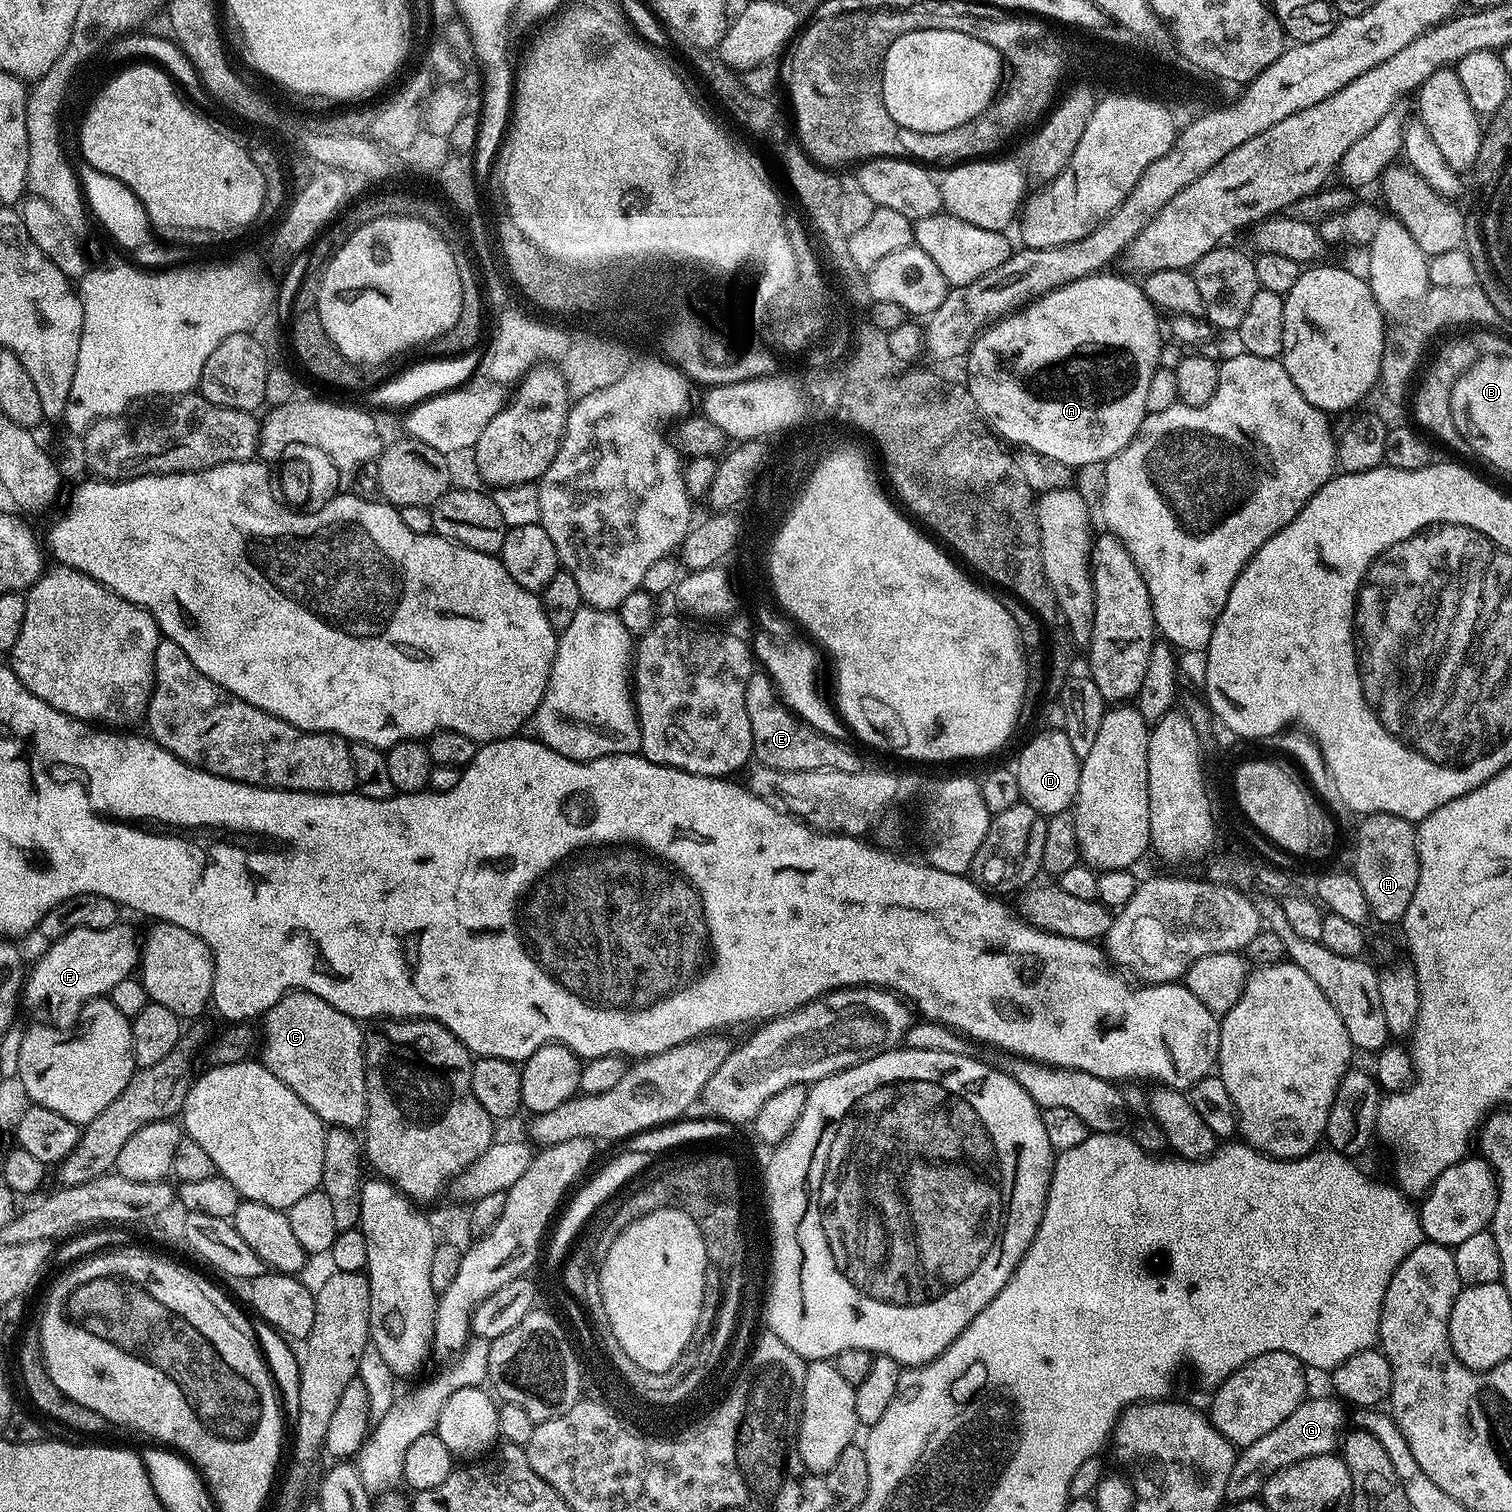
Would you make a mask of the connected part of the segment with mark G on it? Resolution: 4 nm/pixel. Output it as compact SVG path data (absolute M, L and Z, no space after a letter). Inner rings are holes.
M1305 1399L1304 1403L1296 1407L1294 1414L1286 1418L1286 1422L1274 1426L1270 1434L1262 1434L1258 1442L1240 1448L1234 1462L1234 1470L1230 1470L1230 1482L1226 1482L1225 1501L1231 1505L1241 1504L1244 1500L1255 1500L1263 1493L1264 1483L1275 1472L1281 1472L1284 1468L1294 1466L1294 1462L1302 1462L1306 1458L1335 1453L1342 1434L1340 1427L1343 1426L1344 1420L1346 1424L1346 1412L1344 1414L1339 1408L1341 1405L1336 1404L1331 1404L1328 1400Z

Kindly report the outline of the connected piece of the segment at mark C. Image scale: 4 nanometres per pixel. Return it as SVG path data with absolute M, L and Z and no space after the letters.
M297 990L289 992L271 1010L264 1013L262 1023L265 1026L265 1034L262 1034L262 1063L278 1079L286 1082L286 1086L290 1086L290 1090L294 1090L294 1094L298 1094L298 1098L302 1098L302 1102L306 1102L306 1106L314 1110L314 1114L325 1126L359 1129L368 1118L368 1095L364 1064L365 1029L358 1021L342 1014L342 1010L334 1010L330 1002L309 992Z

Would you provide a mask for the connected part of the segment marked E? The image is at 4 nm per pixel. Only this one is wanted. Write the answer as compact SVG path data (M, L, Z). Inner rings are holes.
M764 670L753 671L750 682L746 682L746 714L750 714L752 731L752 750L755 759L765 768L786 770L787 772L805 772L806 770L842 770L843 772L861 771L860 756L847 743L828 737L824 733L804 723L783 703L777 695L775 684Z

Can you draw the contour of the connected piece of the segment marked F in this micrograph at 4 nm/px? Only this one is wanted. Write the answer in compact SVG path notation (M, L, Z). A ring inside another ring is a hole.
M117 922L106 930L74 930L62 938L51 941L48 949L40 956L36 965L31 965L22 989L22 1004L37 1020L40 1026L47 1026L57 1030L71 1029L80 1019L80 1011L92 1000L107 997L118 986L118 982L129 979L137 971L140 962L138 947L138 932L124 922Z

